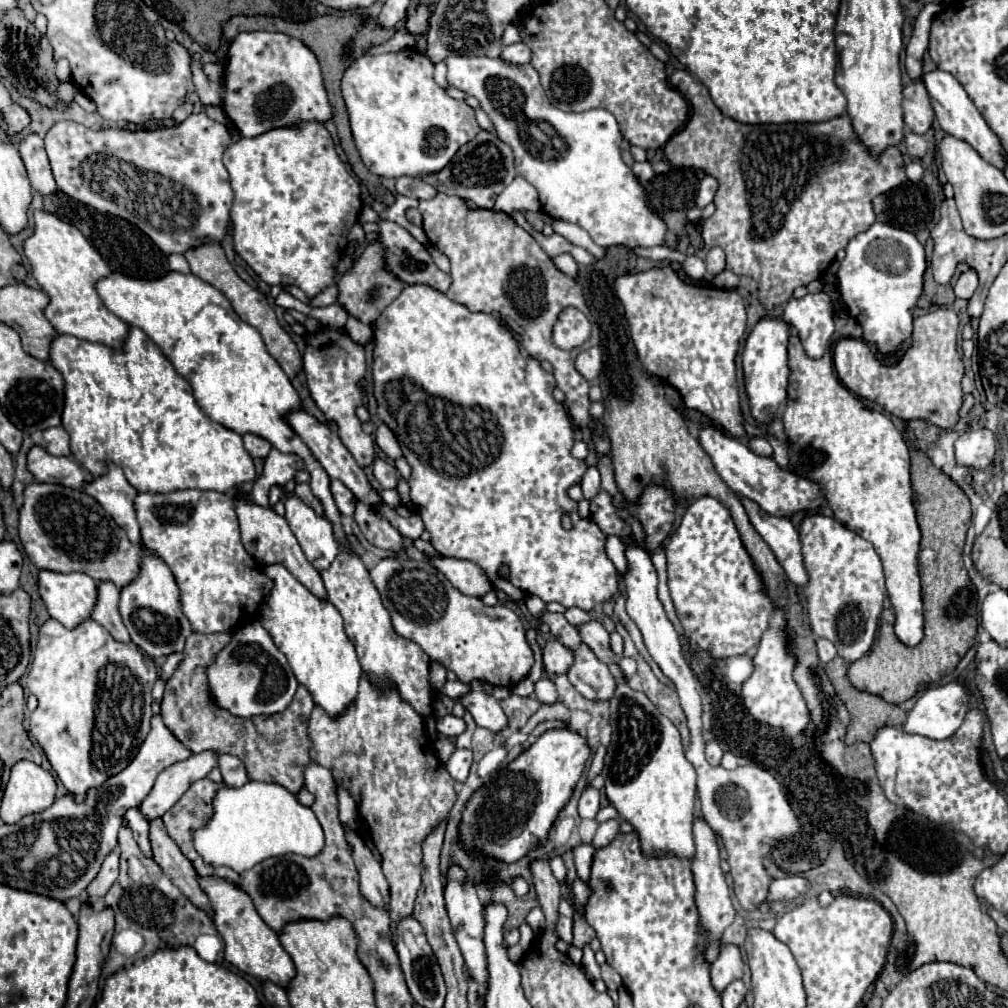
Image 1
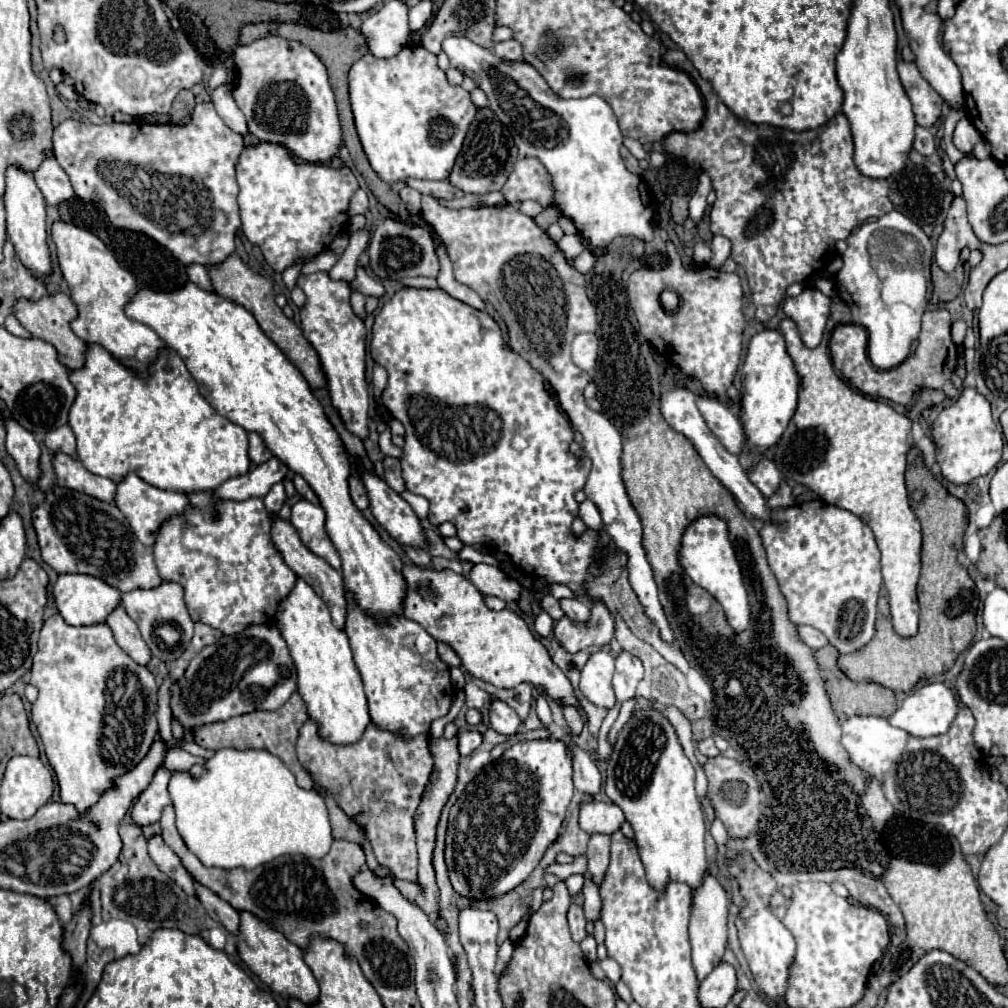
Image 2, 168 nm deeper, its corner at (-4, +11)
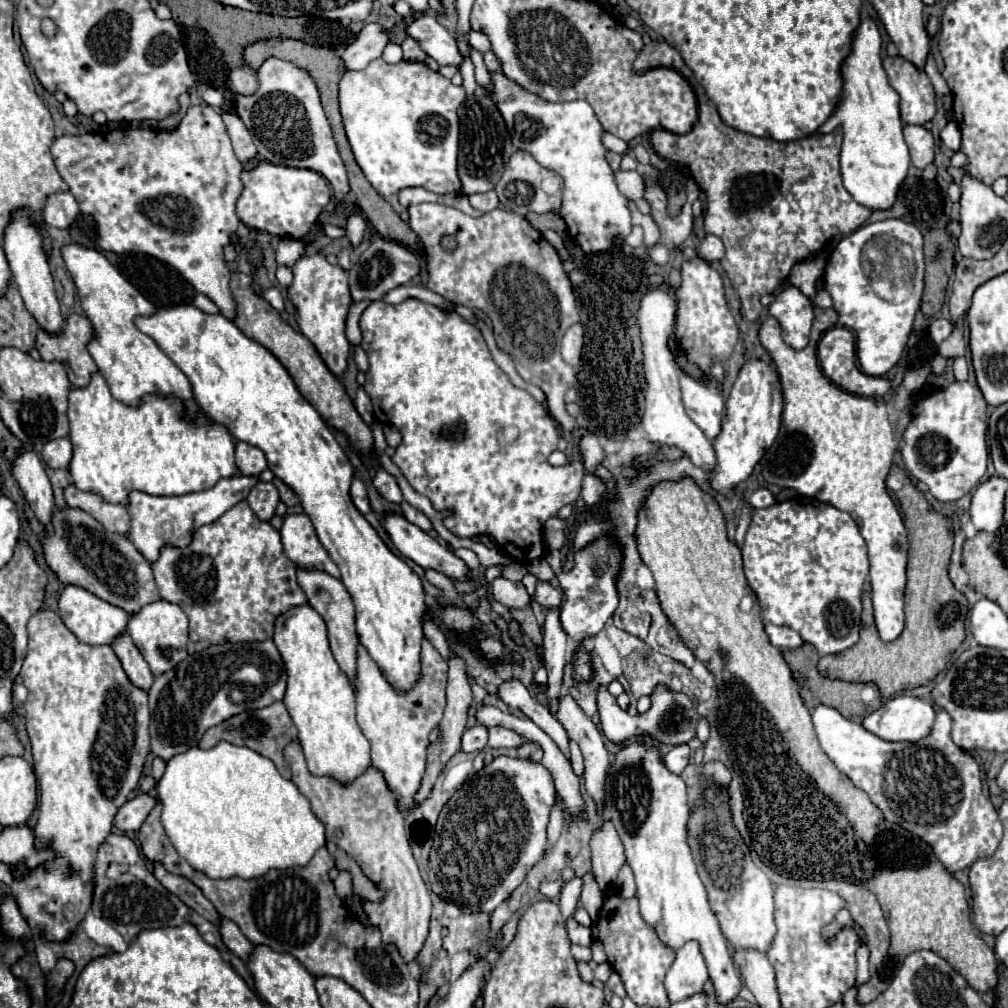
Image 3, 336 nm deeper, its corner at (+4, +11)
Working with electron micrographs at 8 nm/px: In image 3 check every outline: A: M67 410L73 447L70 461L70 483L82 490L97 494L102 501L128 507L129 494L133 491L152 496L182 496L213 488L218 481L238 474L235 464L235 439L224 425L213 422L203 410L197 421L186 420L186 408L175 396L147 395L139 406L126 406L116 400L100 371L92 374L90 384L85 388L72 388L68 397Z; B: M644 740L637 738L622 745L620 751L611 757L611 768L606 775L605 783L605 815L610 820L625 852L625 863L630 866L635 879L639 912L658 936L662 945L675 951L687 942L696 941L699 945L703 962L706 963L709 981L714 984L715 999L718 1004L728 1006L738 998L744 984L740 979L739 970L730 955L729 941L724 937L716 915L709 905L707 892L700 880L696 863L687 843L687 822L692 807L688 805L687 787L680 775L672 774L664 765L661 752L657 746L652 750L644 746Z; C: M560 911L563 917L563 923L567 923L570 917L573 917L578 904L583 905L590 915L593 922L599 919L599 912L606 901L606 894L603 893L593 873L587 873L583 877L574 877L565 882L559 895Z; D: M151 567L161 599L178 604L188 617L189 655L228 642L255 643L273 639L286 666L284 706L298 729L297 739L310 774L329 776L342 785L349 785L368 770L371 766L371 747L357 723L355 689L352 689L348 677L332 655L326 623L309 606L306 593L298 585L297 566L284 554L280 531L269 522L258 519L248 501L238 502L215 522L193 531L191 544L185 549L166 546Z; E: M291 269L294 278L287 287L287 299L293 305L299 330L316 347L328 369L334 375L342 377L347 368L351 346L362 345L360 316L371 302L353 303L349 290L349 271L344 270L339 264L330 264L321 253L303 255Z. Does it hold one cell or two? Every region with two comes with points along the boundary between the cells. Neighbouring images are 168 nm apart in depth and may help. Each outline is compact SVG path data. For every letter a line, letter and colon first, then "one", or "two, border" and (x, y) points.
A: one
B: one
C: two, border (582, 877), (583, 883), (578, 899), (580, 903)
D: two, border (307, 604), (296, 605), (286, 611), (273, 625), (273, 638)
E: two, border (352, 302), (345, 315), (344, 327), (345, 338), (351, 345)

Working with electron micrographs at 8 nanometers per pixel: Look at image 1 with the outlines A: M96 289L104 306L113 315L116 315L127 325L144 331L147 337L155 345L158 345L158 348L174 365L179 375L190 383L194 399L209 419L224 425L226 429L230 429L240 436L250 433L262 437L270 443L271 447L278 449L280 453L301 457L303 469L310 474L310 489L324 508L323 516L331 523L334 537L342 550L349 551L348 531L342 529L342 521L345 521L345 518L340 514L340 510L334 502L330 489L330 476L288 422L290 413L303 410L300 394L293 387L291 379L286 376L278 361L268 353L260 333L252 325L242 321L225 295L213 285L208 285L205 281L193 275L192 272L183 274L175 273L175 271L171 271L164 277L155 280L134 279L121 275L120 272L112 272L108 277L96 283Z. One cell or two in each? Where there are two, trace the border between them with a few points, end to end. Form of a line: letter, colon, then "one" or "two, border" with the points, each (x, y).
A: one

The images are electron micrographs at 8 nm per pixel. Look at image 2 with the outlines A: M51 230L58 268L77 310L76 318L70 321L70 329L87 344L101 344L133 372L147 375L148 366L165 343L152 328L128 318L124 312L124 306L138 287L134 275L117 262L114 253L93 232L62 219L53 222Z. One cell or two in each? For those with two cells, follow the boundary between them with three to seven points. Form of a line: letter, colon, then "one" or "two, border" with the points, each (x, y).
A: one

